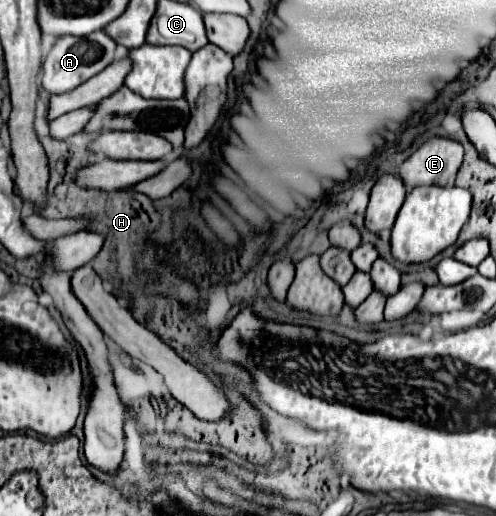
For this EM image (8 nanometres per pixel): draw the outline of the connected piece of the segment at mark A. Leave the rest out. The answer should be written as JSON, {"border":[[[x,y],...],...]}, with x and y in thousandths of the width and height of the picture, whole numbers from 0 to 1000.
{"border":[[[190,60],[173,72],[149,68],[117,72],[85,122],[85,169],[97,180],[133,180],[141,172],[153,172],[157,165],[165,165],[169,157],[214,134],[230,118],[230,99],[234,83],[210,60]]]}

